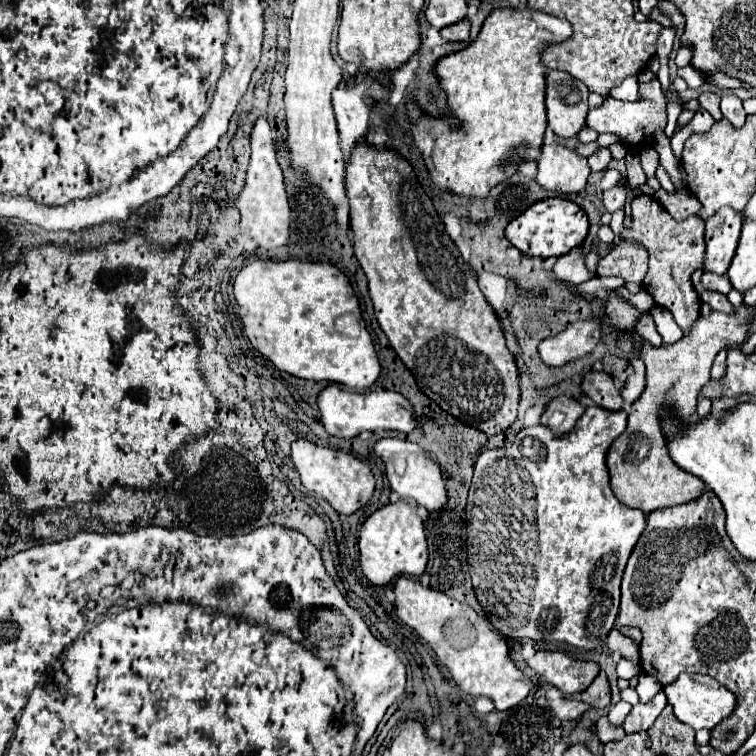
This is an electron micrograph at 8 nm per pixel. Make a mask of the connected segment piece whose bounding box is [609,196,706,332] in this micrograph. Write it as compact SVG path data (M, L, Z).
M638 196L632 200L633 224L625 227L624 210L612 214L610 227L616 236L627 240L640 242L648 250L648 274L642 280L642 288L652 296L654 304L672 312L676 324L688 332L692 322L700 316L700 298L690 282L690 276L696 270L704 268L705 222L698 217L690 216L684 222L676 222L664 206L654 196Z

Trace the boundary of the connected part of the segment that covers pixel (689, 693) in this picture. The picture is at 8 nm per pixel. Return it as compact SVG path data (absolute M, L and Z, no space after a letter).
M682 672L672 684L664 686L662 690L664 690L666 698L668 698L668 704L674 708L674 716L680 722L692 726L694 730L700 730L700 728L712 730L726 716L730 716L730 712L736 706L736 698L734 698L734 694L730 690L726 690L714 678L702 676L702 674L686 674L686 672Z

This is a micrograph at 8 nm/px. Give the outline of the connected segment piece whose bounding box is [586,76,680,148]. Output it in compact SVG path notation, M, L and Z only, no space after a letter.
M654 76L650 82L642 84L642 100L638 102L622 102L622 100L614 100L614 98L606 98L606 102L600 108L592 108L588 112L588 126L596 132L610 132L620 136L622 142L630 142L630 146L636 148L644 148L654 140L656 130L666 126L666 102L668 100L676 100L680 104L678 94L664 94L660 88L658 78Z

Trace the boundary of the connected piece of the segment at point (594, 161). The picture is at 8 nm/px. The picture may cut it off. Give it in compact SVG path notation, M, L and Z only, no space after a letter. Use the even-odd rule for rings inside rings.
M602 148L600 152L596 152L594 156L588 158L588 164L590 164L590 170L592 172L604 172L608 168L608 162L612 160L610 156L610 150L608 148Z

